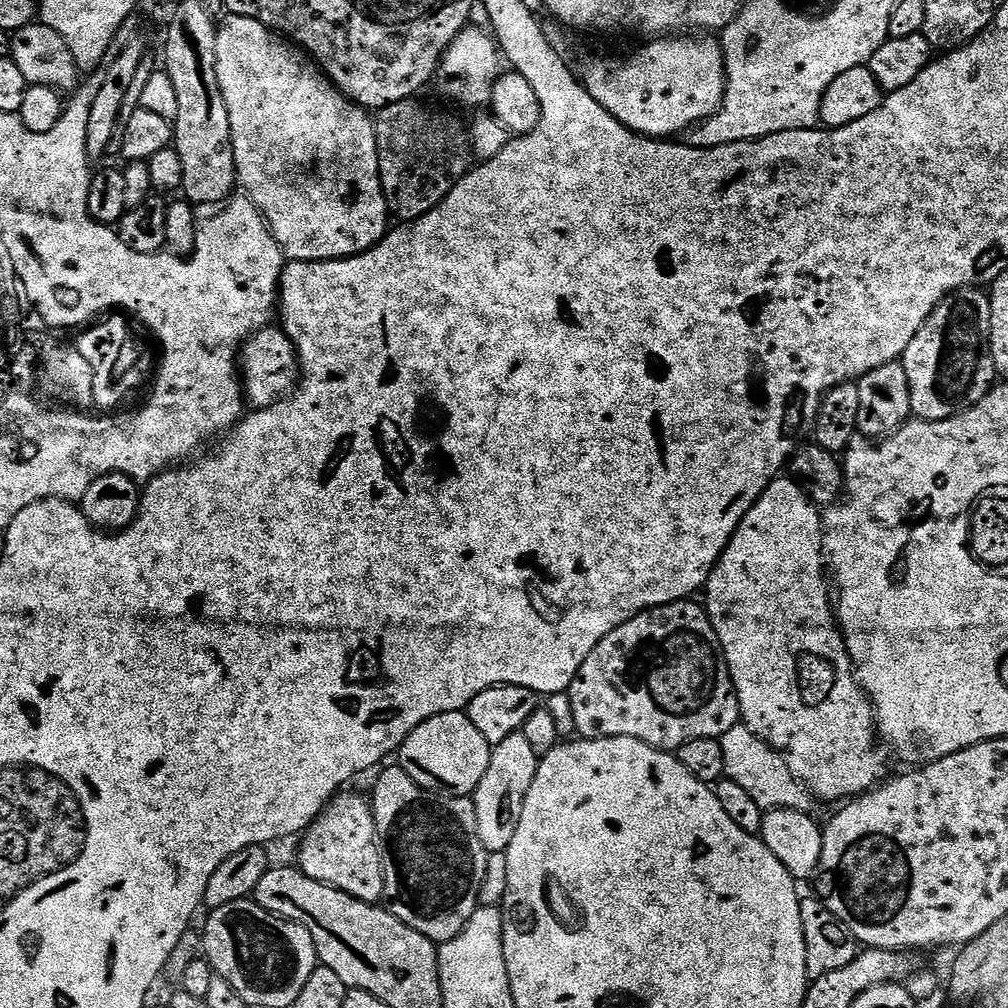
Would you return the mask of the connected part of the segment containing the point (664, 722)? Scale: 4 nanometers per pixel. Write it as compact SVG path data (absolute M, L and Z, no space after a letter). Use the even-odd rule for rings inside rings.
M689 598L639 612L622 626L610 630L610 634L590 650L590 658L582 662L582 670L578 670L566 693L566 699L572 703L572 720L583 739L629 736L675 753L686 746L686 742L694 742L694 738L719 740L741 723L740 695L736 693L728 660L707 607L696 602Z

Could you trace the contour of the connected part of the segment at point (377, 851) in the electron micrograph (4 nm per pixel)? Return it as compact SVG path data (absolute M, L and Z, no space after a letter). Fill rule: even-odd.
M341 790L328 801L328 807L312 821L312 825L303 833L300 844L300 861L298 867L310 878L342 890L367 904L379 905L384 896L384 887L388 880L384 877L384 852L380 849L382 837L376 828L376 819L372 813L369 797L360 792Z

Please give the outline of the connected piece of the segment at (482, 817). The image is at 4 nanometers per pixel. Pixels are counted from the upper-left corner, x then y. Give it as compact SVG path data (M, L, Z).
M523 730L510 734L510 738L493 747L490 766L474 793L478 838L482 838L482 846L486 846L489 854L505 852L510 846L518 822L522 822L522 806L526 806L526 794L530 794L530 782L534 782L539 765L540 756Z

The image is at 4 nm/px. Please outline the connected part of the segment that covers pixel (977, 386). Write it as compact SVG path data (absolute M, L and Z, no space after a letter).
M969 286L950 293L926 318L922 330L914 334L914 342L904 351L902 363L906 378L910 378L912 410L926 420L945 420L957 416L973 404L982 402L993 387L994 368L990 363L990 337L992 334L992 297L983 287Z

